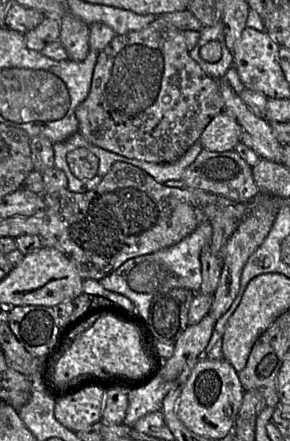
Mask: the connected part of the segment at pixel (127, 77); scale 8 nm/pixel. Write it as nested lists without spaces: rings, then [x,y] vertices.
[[[161,16],[143,29],[124,35],[116,35],[111,42],[101,50],[96,59],[90,91],[87,98],[77,107],[76,117],[79,123],[79,133],[91,144],[104,150],[155,164],[172,164],[177,162],[197,141],[209,122],[223,110],[223,100],[220,95],[218,81],[206,75],[197,62],[190,56],[186,48],[184,32],[167,22]]]

